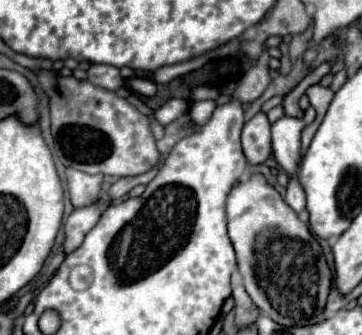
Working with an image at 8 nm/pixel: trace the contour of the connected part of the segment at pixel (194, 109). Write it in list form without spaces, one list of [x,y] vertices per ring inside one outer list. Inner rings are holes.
[[[201,100],[201,102],[193,102],[193,104],[191,104],[191,110],[189,110],[189,116],[193,118],[193,122],[195,122],[197,126],[203,126],[203,124],[211,118],[215,106],[217,106],[215,100]]]

